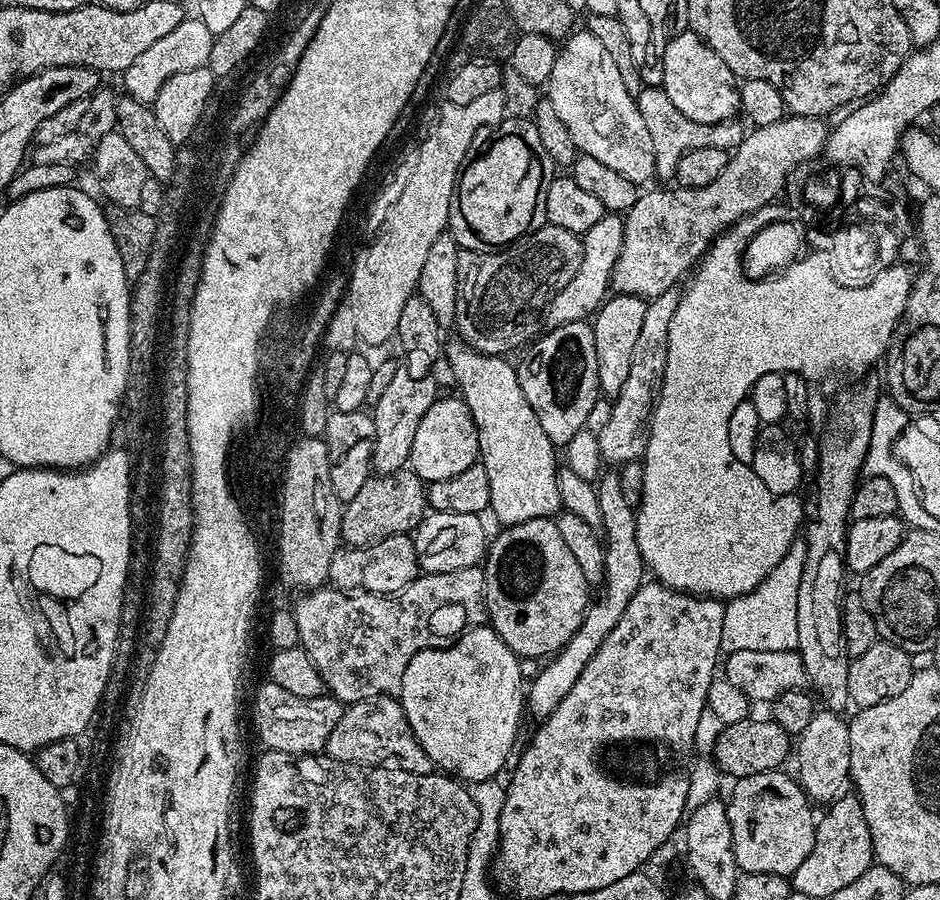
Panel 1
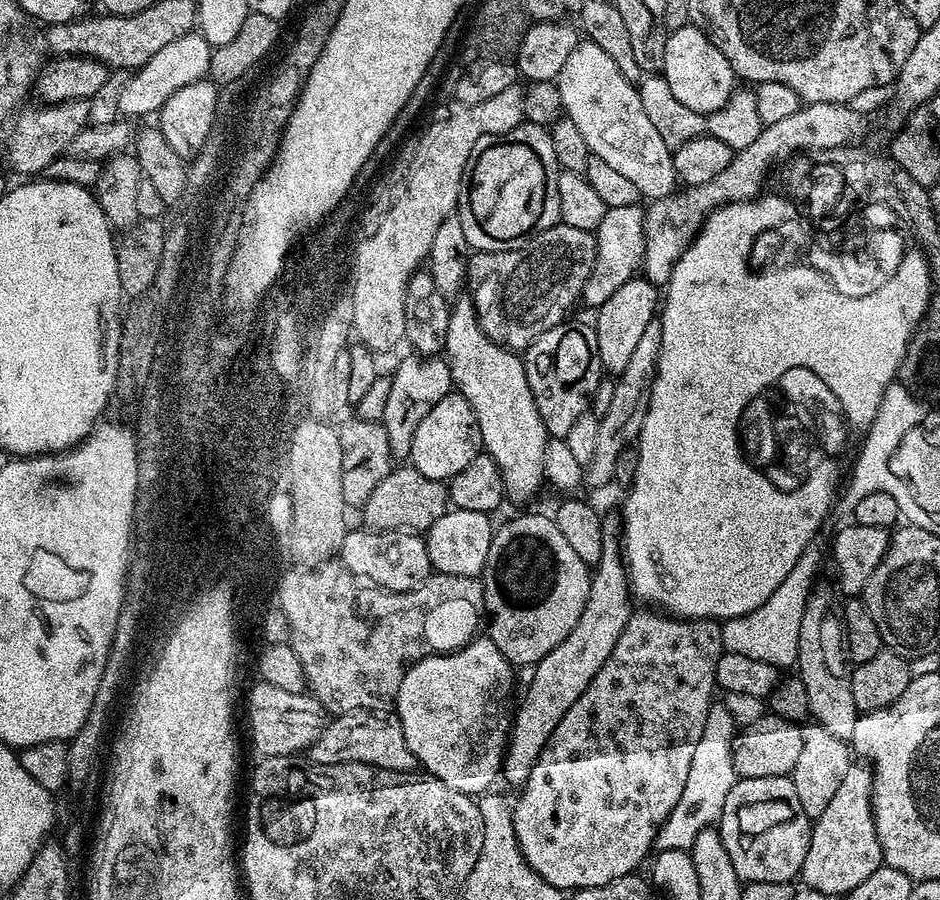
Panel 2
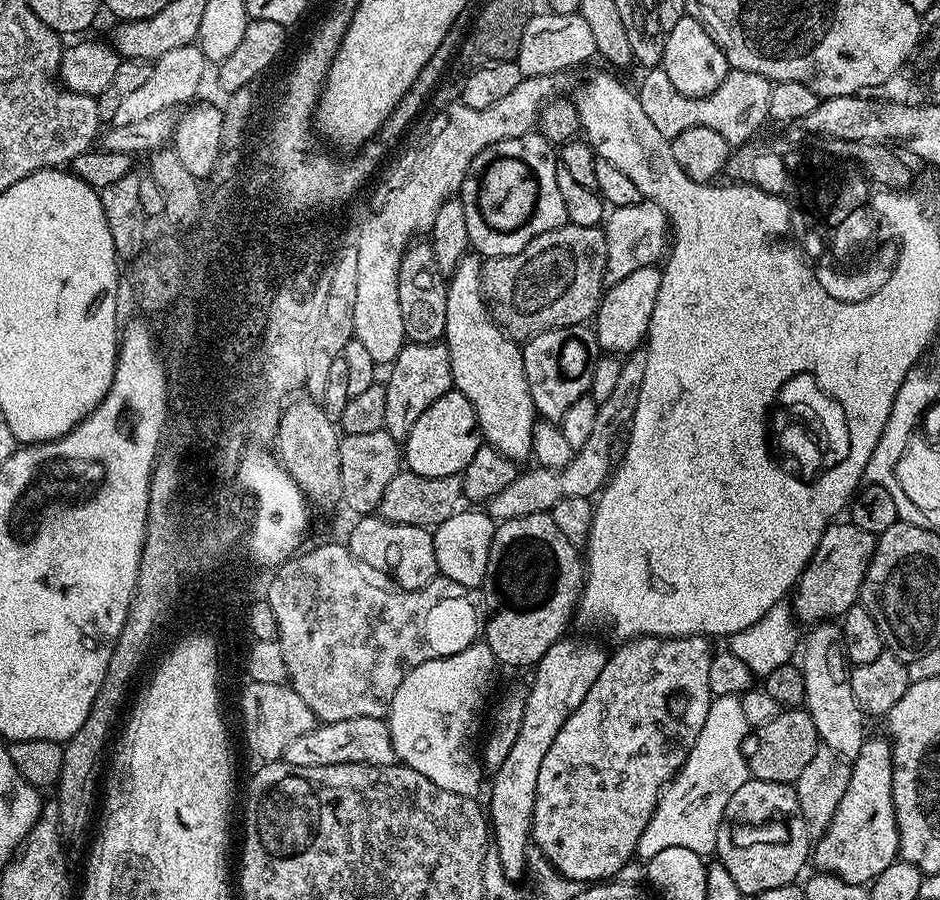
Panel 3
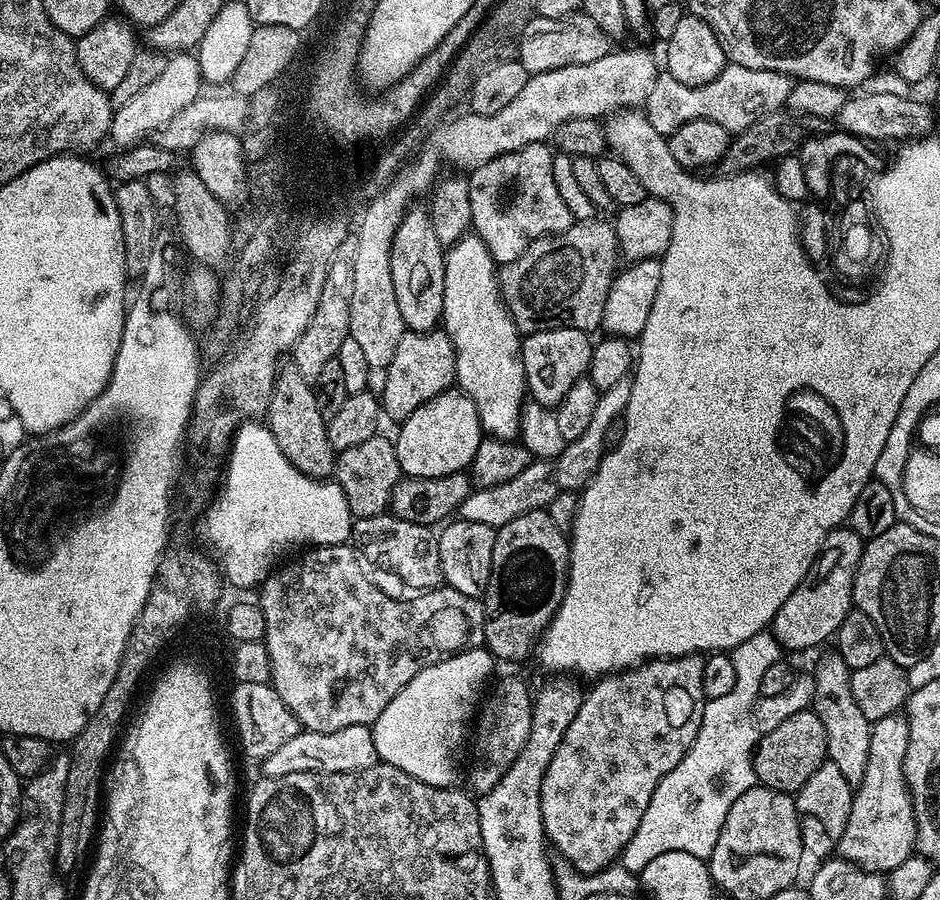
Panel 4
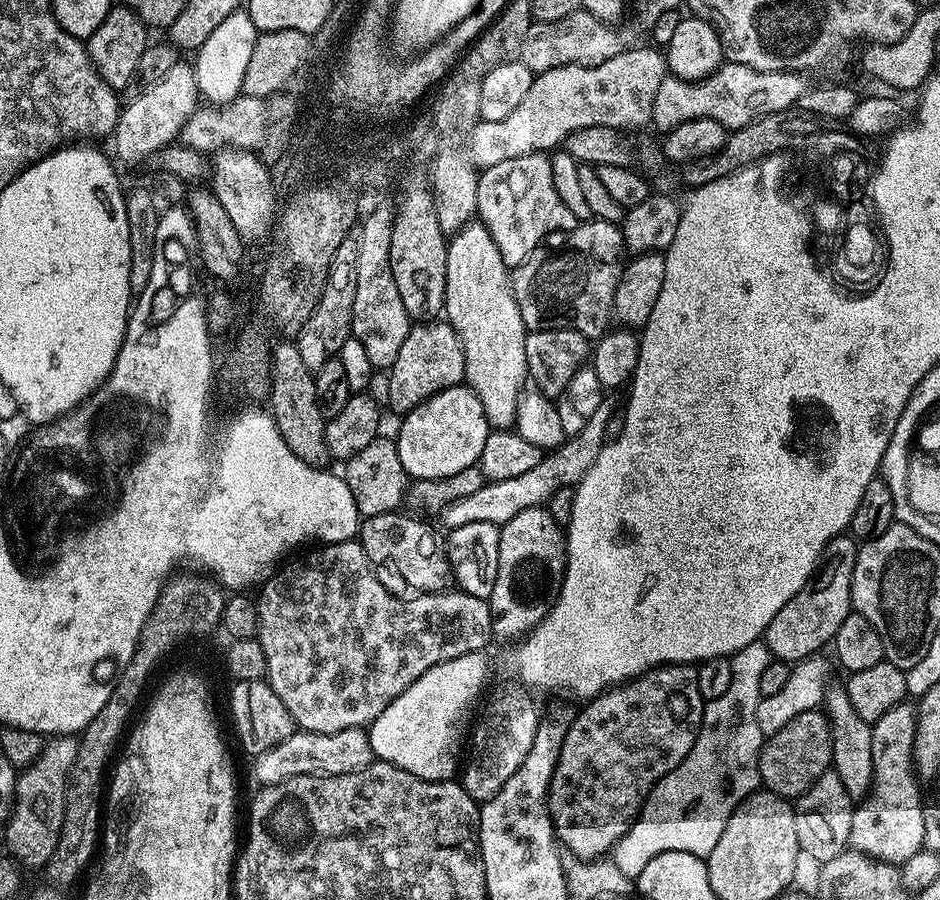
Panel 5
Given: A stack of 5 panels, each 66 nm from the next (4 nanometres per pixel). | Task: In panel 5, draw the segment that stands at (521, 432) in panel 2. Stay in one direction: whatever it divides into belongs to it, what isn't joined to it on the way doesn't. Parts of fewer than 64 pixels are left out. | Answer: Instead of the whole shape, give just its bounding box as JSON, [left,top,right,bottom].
[444,222,528,430]

